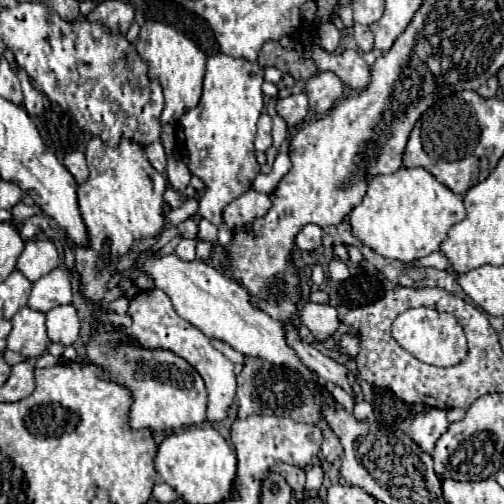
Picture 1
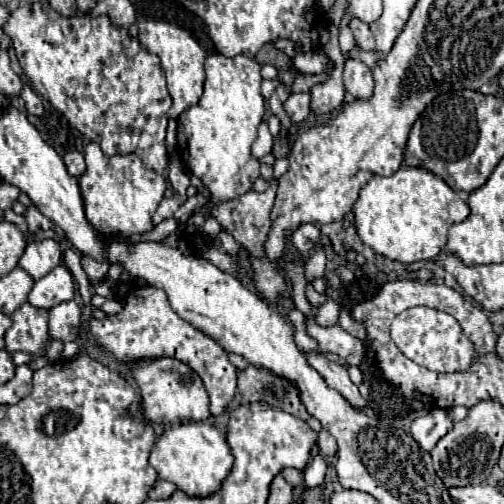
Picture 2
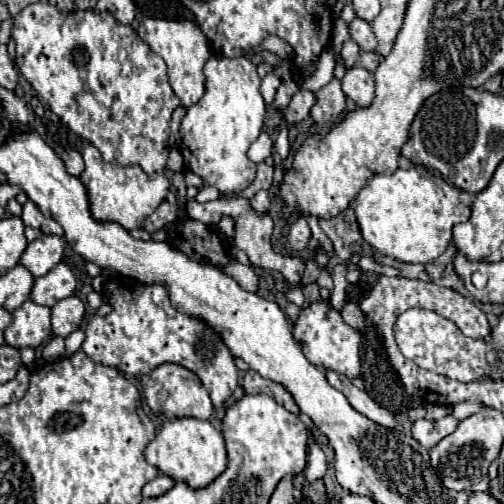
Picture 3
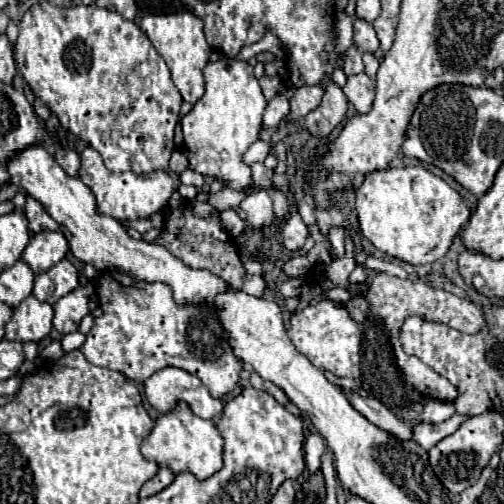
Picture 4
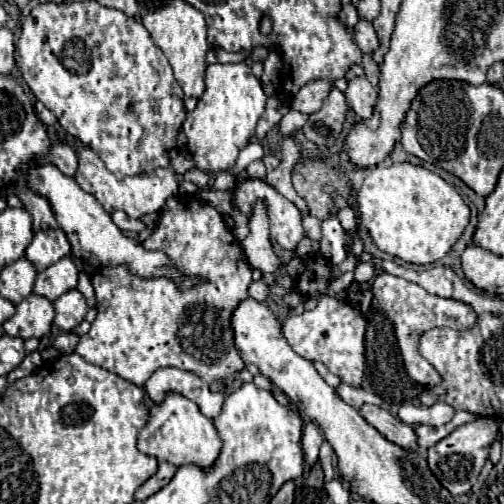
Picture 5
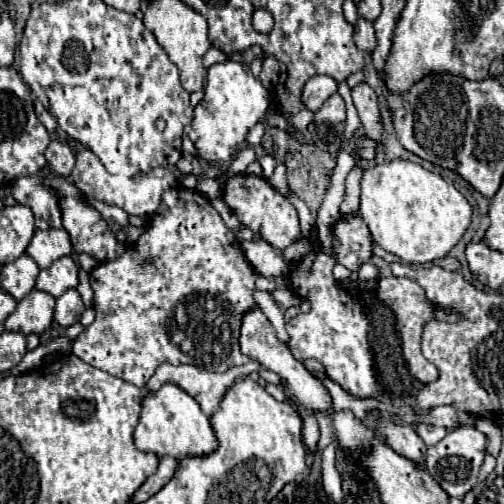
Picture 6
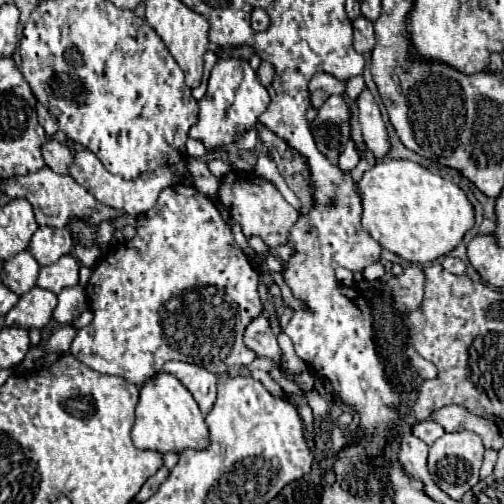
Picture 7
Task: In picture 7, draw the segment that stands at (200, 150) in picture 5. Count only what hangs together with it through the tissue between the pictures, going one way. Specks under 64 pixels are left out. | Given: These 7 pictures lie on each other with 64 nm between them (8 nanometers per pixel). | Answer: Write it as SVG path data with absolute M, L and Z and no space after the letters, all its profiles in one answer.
M218 60L208 78L206 96L198 102L198 122L190 128L188 136L200 140L208 150L216 150L238 142L250 128L256 126L258 116L268 108L268 90L260 84L256 72L246 60Z

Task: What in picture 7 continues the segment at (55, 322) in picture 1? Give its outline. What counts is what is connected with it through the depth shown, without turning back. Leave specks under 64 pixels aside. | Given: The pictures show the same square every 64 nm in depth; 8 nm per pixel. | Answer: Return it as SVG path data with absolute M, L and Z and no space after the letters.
M82 286L64 288L58 294L58 306L54 308L54 320L60 324L72 324L86 308L88 308L88 300L84 296Z

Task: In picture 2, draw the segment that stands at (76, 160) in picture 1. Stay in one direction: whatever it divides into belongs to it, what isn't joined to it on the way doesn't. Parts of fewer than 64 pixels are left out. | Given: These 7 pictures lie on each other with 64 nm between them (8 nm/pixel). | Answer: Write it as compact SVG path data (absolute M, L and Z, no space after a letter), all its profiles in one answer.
M68 152L66 156L64 156L64 164L66 164L66 168L68 168L68 172L72 174L72 176L76 176L76 178L80 178L82 174L84 174L84 170L86 170L86 166L84 166L84 156L80 154L80 152Z

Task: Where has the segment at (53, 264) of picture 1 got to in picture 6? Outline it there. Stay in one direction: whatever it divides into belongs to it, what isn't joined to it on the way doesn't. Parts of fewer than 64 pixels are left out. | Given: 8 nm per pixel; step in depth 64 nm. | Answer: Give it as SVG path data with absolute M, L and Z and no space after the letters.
M36 230L26 254L38 264L38 268L48 268L62 256L72 254L72 244L68 232L64 230Z

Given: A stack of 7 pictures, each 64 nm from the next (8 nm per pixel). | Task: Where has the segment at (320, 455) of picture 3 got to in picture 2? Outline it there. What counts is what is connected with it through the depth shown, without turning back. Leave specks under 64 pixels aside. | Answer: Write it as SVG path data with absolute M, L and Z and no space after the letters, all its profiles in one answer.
M318 454L318 456L314 456L312 462L304 468L304 484L306 484L308 488L322 486L324 474L326 474L326 462L324 462L324 458Z

